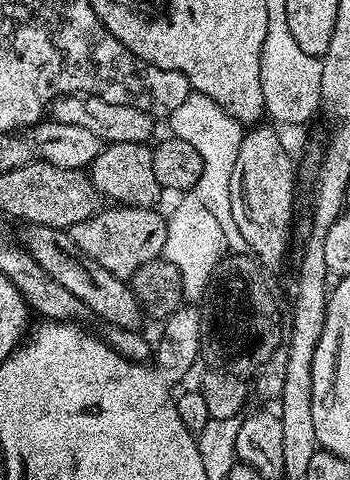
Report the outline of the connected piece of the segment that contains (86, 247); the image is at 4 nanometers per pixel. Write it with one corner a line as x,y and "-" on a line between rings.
110,205
107,208
107,211
106,208
99,209
92,217
74,223
68,229
68,239
89,262
129,280
136,269
163,254
167,216
154,207

